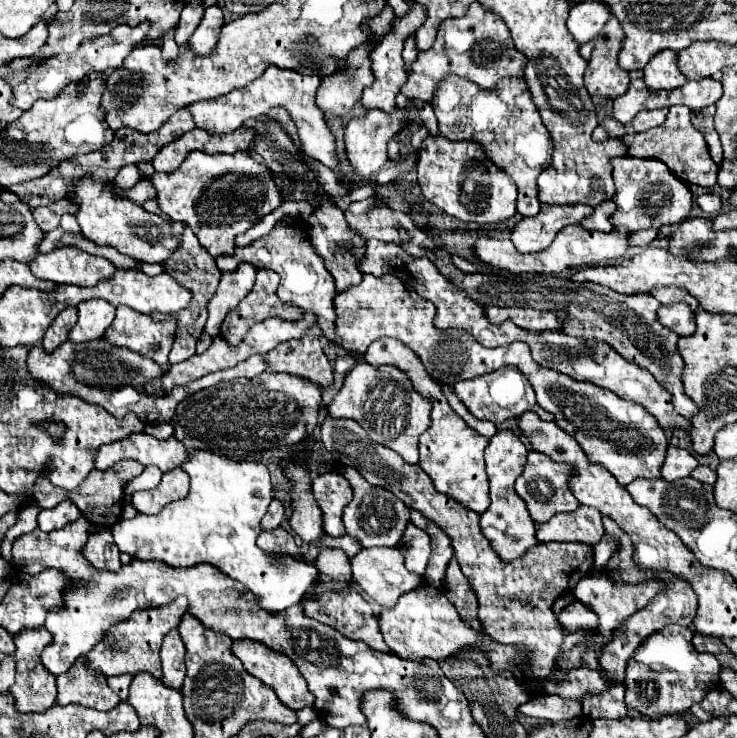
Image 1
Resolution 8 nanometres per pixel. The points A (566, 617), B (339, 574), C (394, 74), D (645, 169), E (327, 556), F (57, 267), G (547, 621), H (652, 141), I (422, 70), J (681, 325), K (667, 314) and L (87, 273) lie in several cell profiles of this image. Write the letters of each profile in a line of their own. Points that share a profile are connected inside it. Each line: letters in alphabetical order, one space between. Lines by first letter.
A
B E
C
D
F L
G
H
I
J K

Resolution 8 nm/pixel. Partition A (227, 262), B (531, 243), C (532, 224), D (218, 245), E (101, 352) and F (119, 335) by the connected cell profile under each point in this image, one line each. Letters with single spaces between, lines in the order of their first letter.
A
B C
D
E
F

